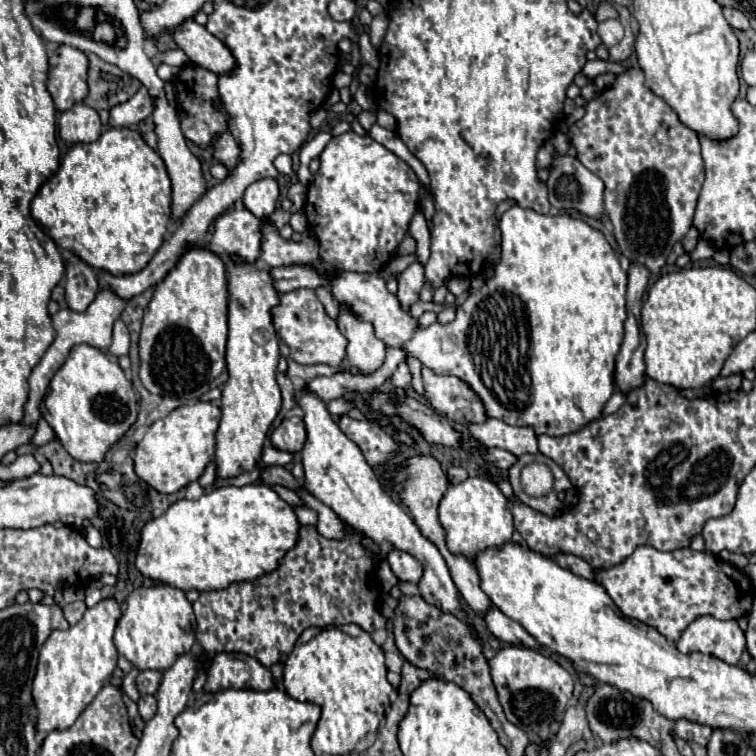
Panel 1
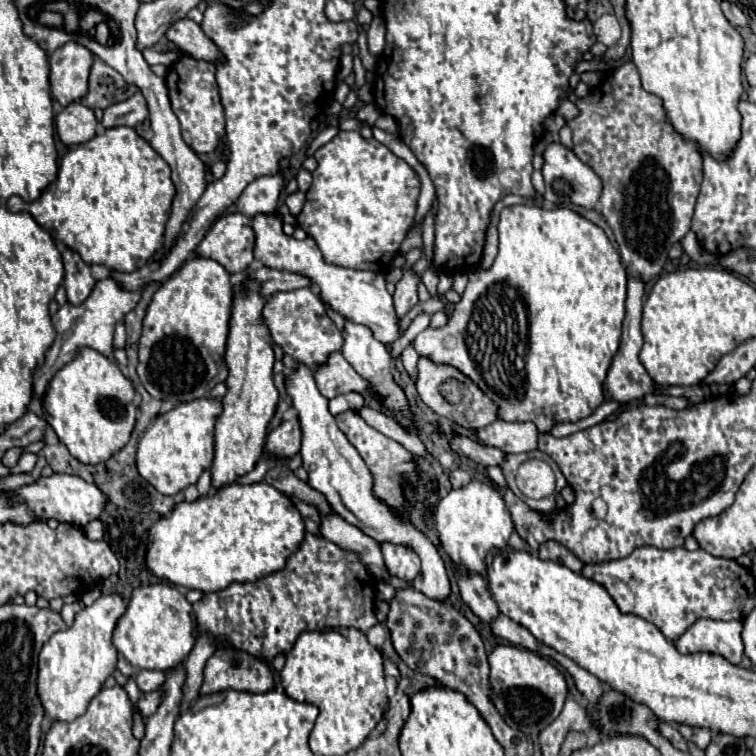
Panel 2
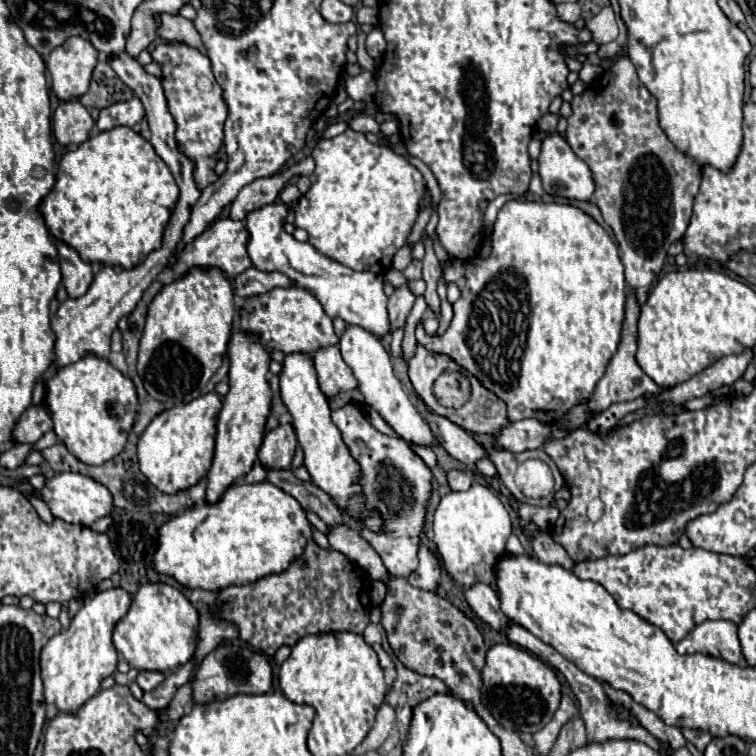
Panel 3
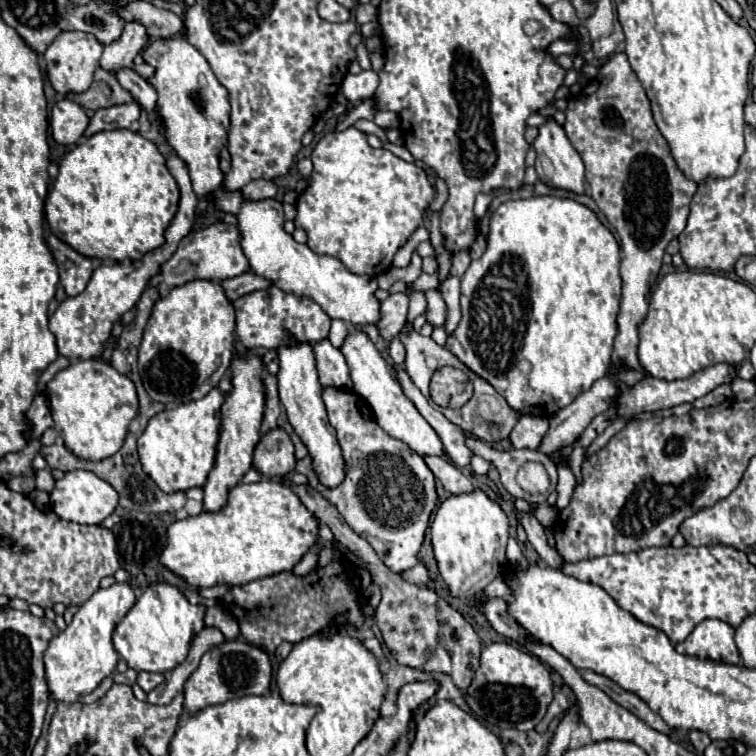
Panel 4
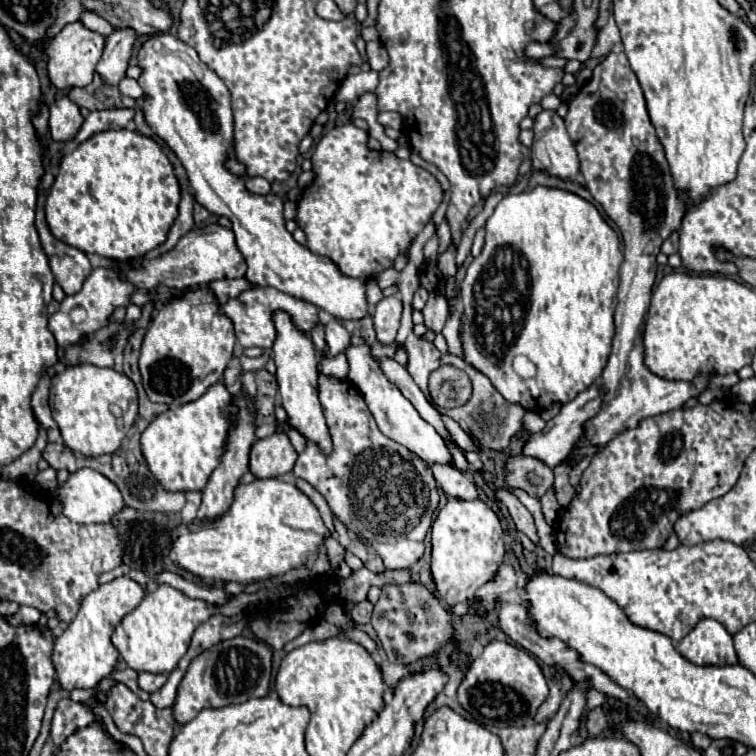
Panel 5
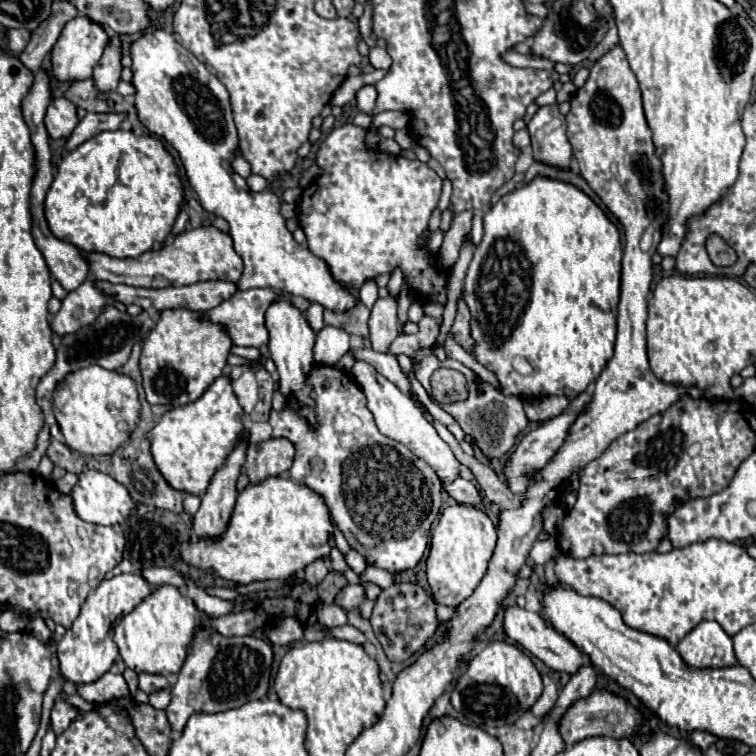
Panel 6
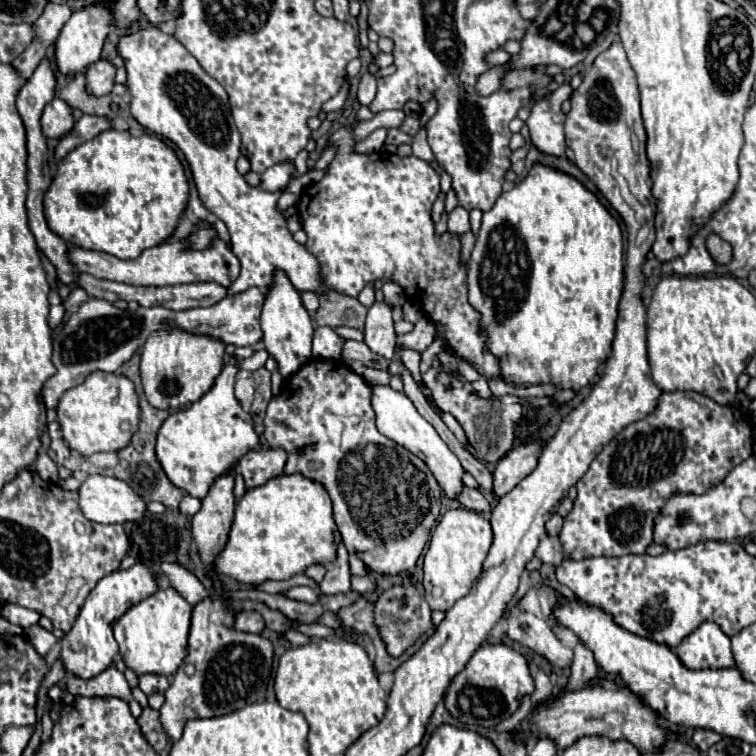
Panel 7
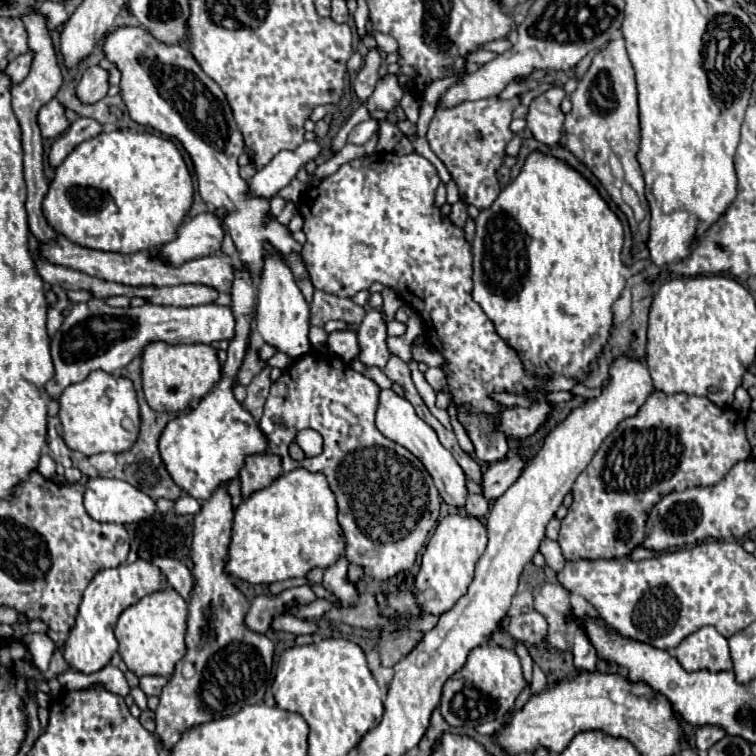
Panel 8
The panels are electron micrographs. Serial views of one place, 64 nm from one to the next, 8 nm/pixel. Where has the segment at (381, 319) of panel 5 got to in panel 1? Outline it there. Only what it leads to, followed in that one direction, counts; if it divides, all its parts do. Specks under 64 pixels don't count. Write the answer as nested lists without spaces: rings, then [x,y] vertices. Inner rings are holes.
[[[414,262],[398,276],[396,296],[400,306],[404,306],[404,310],[408,310],[414,302],[418,302],[418,294],[422,286],[424,286],[424,266]]]

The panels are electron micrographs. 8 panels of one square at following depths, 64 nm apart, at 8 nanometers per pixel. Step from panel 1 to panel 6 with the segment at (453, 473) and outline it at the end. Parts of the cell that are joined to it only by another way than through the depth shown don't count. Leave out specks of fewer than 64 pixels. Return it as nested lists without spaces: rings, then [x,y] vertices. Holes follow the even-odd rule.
[[[460,476],[454,482],[442,482],[442,486],[458,504],[468,504],[468,506],[480,506],[482,504],[482,496],[480,496],[478,488],[472,482],[462,480]]]

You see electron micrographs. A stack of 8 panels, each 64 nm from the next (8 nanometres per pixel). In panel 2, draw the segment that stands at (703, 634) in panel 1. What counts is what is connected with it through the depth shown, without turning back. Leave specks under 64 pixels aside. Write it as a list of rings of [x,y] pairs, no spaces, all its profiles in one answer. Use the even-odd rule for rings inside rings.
[[[696,620],[676,642],[678,652],[692,654],[692,652],[710,652],[720,654],[732,664],[740,664],[744,656],[744,644],[740,638],[742,622],[730,620]]]

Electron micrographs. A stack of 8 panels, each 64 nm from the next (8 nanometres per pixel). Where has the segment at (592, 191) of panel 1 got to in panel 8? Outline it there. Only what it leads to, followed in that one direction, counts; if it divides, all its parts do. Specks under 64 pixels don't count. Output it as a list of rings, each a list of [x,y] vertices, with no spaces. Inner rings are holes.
[[[550,88],[544,94],[536,96],[530,102],[528,110],[528,128],[532,136],[548,146],[554,146],[560,142],[560,130],[564,124],[564,114],[560,108],[560,102],[564,98],[562,88]]]

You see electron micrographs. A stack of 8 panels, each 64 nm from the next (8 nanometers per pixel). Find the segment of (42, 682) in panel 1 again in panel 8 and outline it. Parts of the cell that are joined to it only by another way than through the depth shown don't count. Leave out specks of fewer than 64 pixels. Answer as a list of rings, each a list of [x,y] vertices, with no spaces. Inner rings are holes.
[[[138,558],[132,564],[120,564],[116,568],[106,568],[100,570],[88,588],[84,590],[82,602],[80,602],[80,612],[76,616],[74,630],[70,632],[66,644],[64,644],[64,658],[74,670],[80,670],[84,674],[98,672],[108,664],[112,654],[118,650],[118,642],[114,638],[114,626],[118,616],[132,604],[136,604],[140,598],[164,590],[168,586],[166,576],[158,566],[152,562],[146,562]]]

